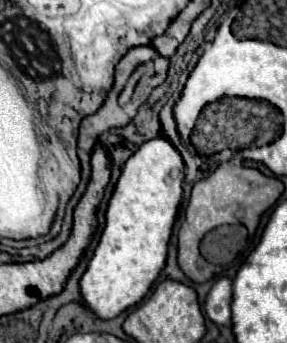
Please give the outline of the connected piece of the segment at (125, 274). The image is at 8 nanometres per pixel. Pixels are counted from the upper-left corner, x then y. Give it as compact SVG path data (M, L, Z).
M165 137L143 143L123 165L107 207L107 223L95 255L81 277L81 295L101 319L113 319L135 307L167 263L169 237L183 197L185 163Z

